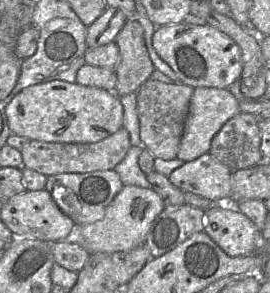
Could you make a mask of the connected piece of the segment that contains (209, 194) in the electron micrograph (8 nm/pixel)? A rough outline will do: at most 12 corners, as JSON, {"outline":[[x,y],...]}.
{"outline":[[209,153],[168,180],[183,192],[226,203],[232,172]]}

